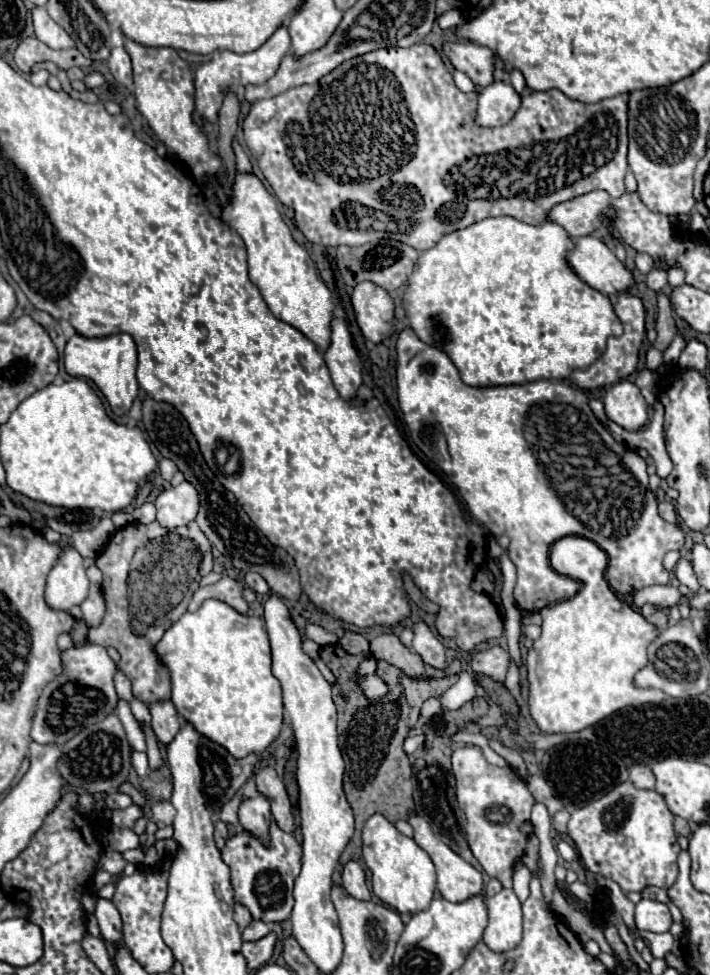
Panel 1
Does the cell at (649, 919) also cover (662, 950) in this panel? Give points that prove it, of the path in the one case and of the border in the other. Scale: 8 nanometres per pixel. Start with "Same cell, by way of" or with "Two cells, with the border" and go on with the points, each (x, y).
Two cells, with the border (636, 926), (638, 929), (653, 931), (654, 933), (665, 933), (666, 931), (669, 931)

